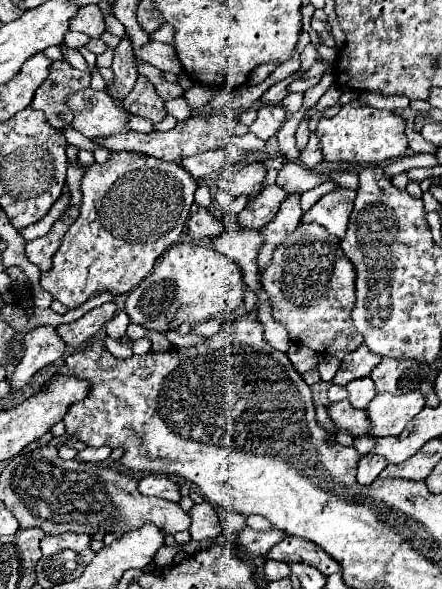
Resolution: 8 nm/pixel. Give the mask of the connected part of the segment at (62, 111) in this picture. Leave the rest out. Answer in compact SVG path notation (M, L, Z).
M53 61L43 85L35 91L31 109L41 109L47 115L49 125L65 129L73 123L73 113L67 107L67 99L81 89L87 89L91 75L87 71L73 69L67 61Z

